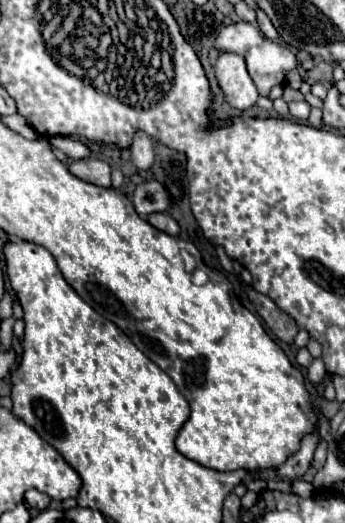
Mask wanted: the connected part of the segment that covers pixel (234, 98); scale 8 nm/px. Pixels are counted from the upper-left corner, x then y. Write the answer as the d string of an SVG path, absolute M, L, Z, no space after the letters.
M220 55L216 63L216 81L226 97L226 101L238 109L246 111L258 101L256 85L252 83L244 59L240 55Z

